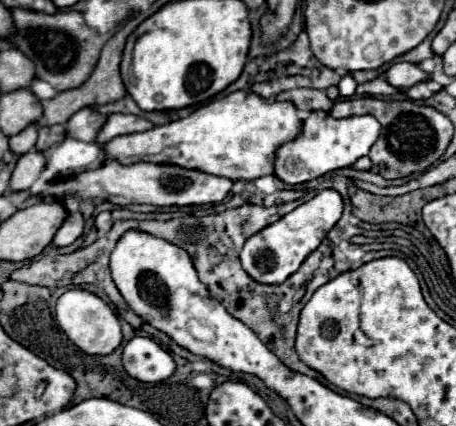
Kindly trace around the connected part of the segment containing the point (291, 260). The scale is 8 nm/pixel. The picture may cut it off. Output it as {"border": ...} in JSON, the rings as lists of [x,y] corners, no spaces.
{"border":[[[323,190],[309,202],[301,204],[293,212],[285,214],[275,224],[265,226],[251,238],[247,238],[243,250],[241,250],[241,264],[243,270],[261,284],[281,284],[285,282],[293,272],[299,270],[301,262],[323,242],[327,232],[337,224],[343,212],[343,200],[337,190]]]}

